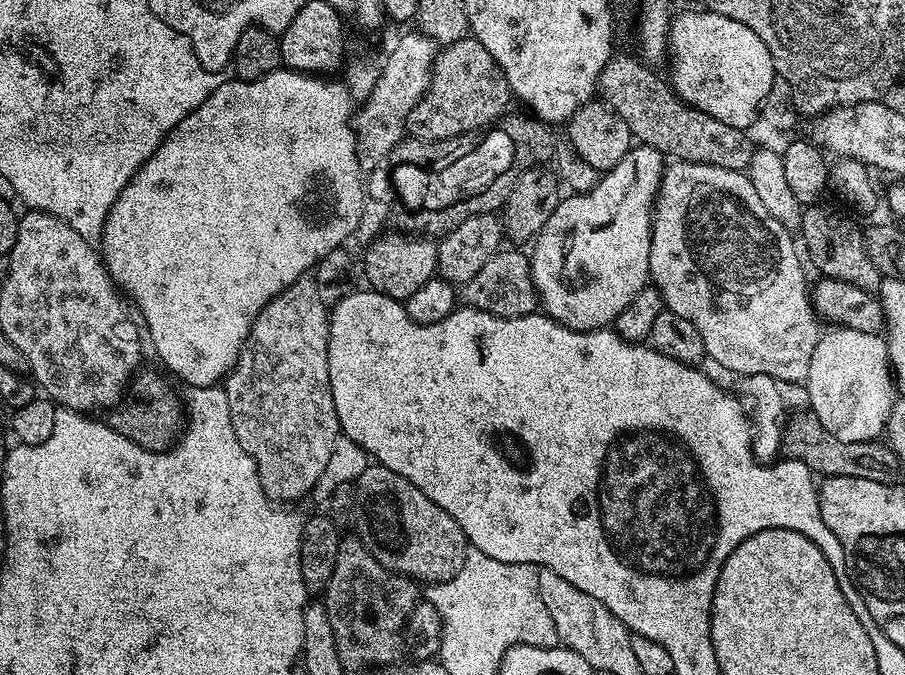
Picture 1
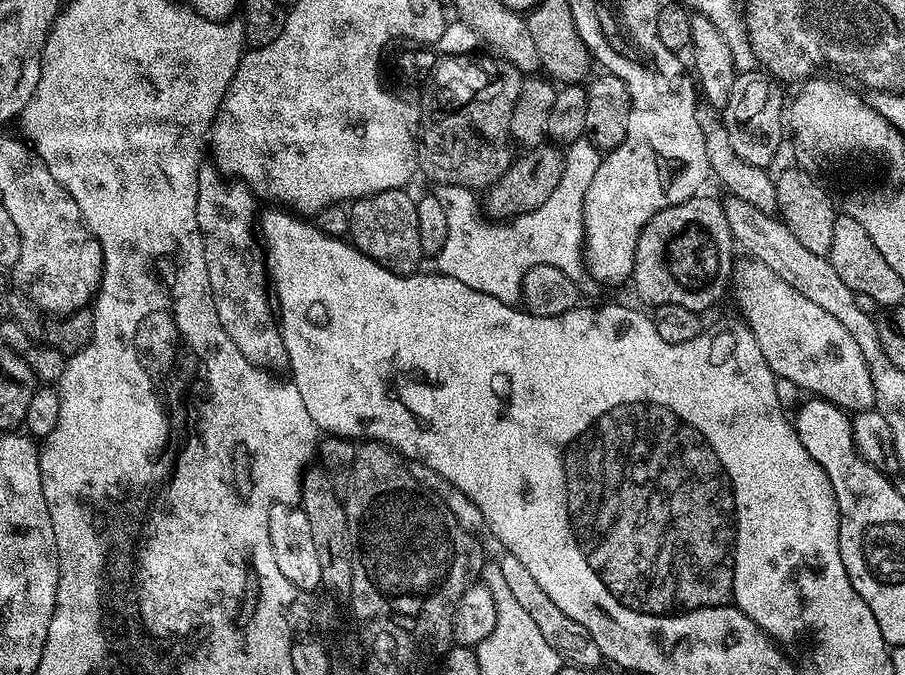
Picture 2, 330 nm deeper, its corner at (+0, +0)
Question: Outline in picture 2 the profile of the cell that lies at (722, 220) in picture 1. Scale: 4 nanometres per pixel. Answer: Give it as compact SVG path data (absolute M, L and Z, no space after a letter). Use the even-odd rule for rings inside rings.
M749 259L747 263L739 265L734 276L736 304L772 373L783 383L797 384L808 392L804 394L828 400L849 414L875 409L874 384L850 330L834 314L826 314L822 306L810 302L806 294L798 294L790 282L782 282L761 260Z

